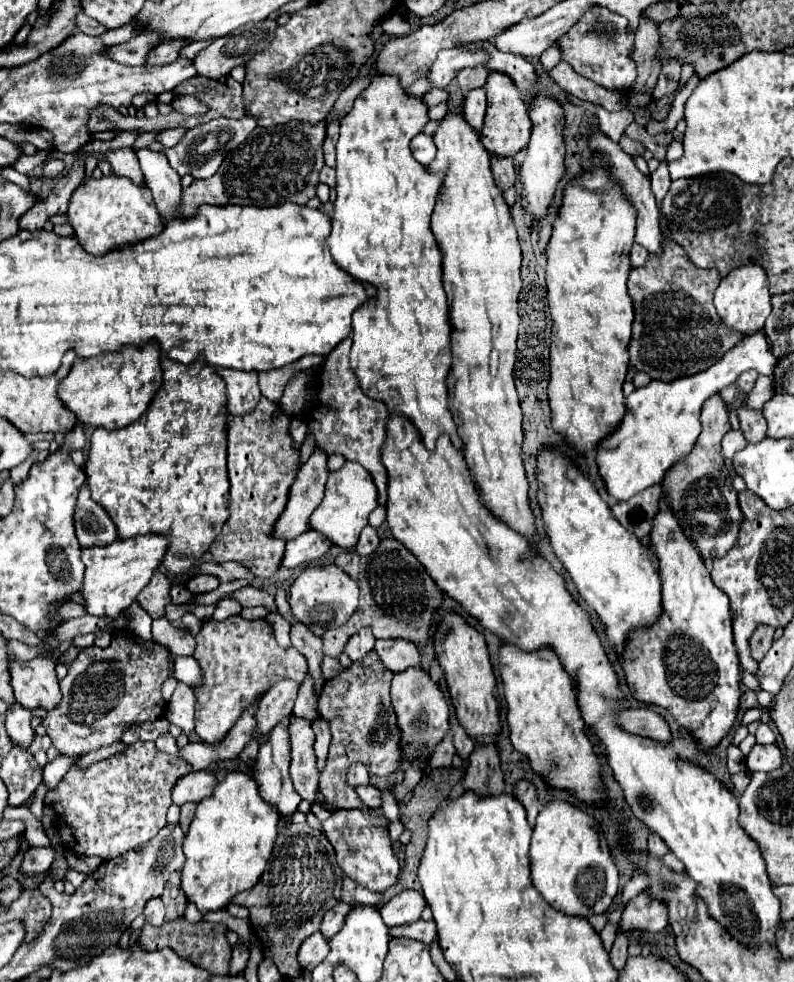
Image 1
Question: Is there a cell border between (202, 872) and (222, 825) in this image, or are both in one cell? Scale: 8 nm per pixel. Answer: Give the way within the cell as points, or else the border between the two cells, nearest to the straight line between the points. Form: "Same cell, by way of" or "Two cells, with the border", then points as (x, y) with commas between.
Same cell, by way of (203, 873)

